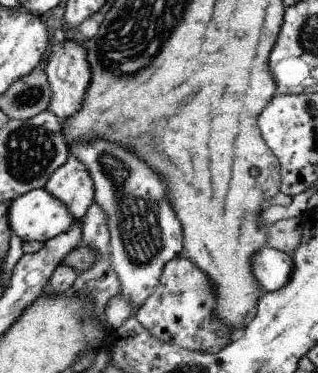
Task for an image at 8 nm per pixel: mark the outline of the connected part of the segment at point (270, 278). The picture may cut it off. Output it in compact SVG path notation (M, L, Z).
M265 248L253 260L253 272L267 292L281 291L292 278L295 264L291 254L275 248Z

